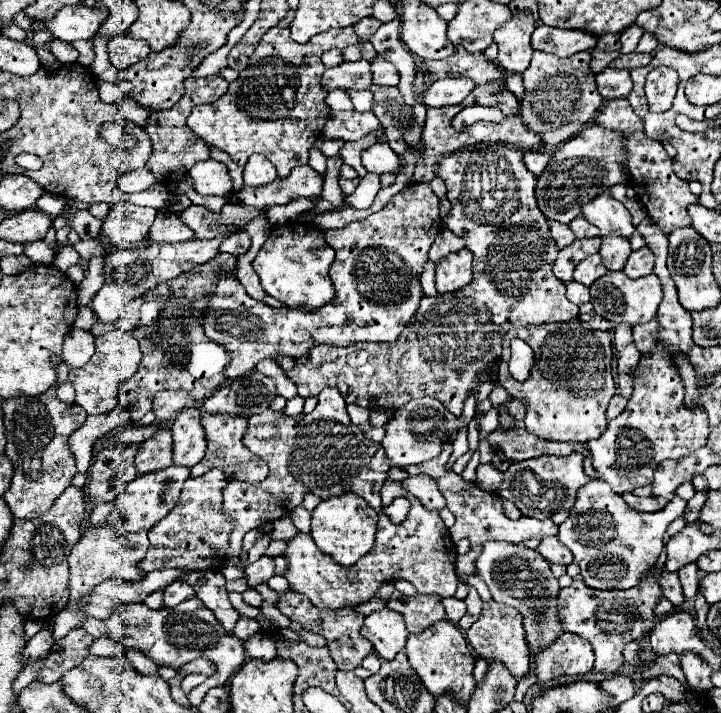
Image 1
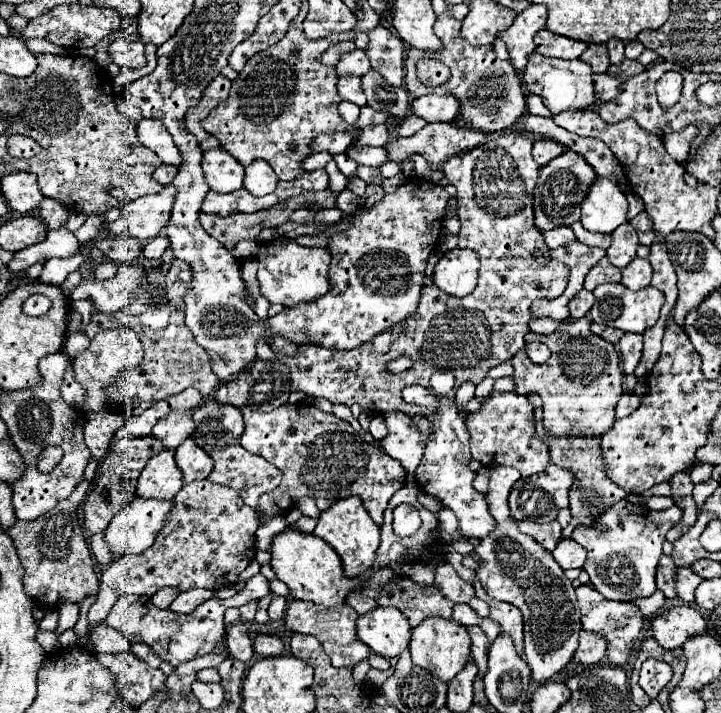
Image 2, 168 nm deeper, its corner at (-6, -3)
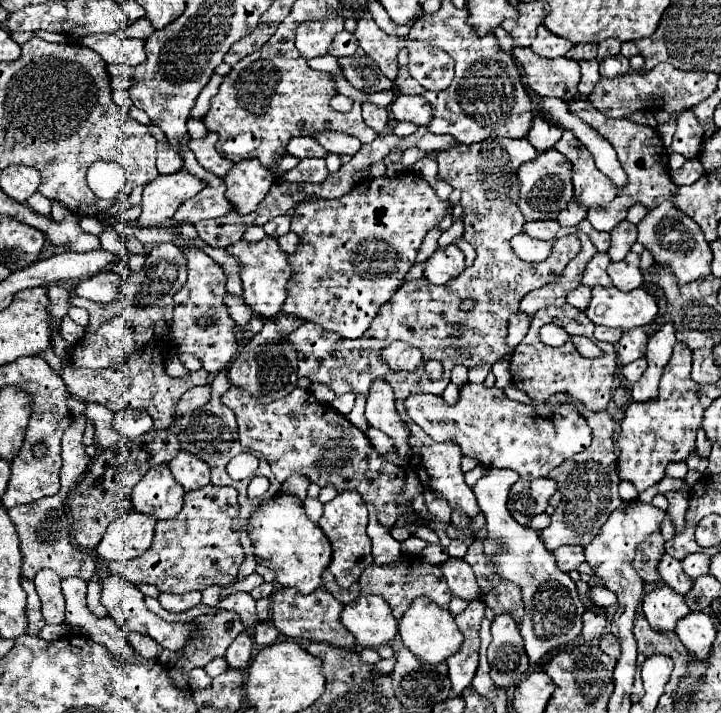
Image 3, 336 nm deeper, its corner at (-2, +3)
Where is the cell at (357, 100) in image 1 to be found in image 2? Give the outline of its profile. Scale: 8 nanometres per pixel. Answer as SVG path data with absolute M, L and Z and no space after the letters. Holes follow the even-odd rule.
M345 75L345 77L339 77L337 81L337 89L339 89L339 95L343 101L351 101L359 107L367 105L365 101L365 95L361 91L361 79L357 75Z

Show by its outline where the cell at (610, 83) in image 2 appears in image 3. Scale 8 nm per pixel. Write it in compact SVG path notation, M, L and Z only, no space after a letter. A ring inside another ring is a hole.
M583 61L581 63L581 83L579 83L579 93L581 95L589 95L595 85L599 83L601 75L599 75L599 63L593 61Z

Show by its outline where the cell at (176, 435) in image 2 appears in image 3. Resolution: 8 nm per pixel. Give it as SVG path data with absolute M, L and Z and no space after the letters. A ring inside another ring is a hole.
M207 385L203 387L191 387L189 391L183 393L179 403L175 405L175 421L179 421L185 413L191 413L193 409L203 407L211 397L211 389Z

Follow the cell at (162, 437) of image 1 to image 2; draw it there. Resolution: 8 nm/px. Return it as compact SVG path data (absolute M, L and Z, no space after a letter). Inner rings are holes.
M165 449L159 455L151 457L137 481L137 495L143 499L163 499L173 501L181 491L183 479L175 463L173 451Z

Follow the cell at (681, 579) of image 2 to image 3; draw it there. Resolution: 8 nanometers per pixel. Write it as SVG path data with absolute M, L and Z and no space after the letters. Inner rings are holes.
M665 553L665 557L659 563L659 575L679 595L687 595L691 591L691 587L693 587L693 579L683 571L681 561L673 559L667 553Z

